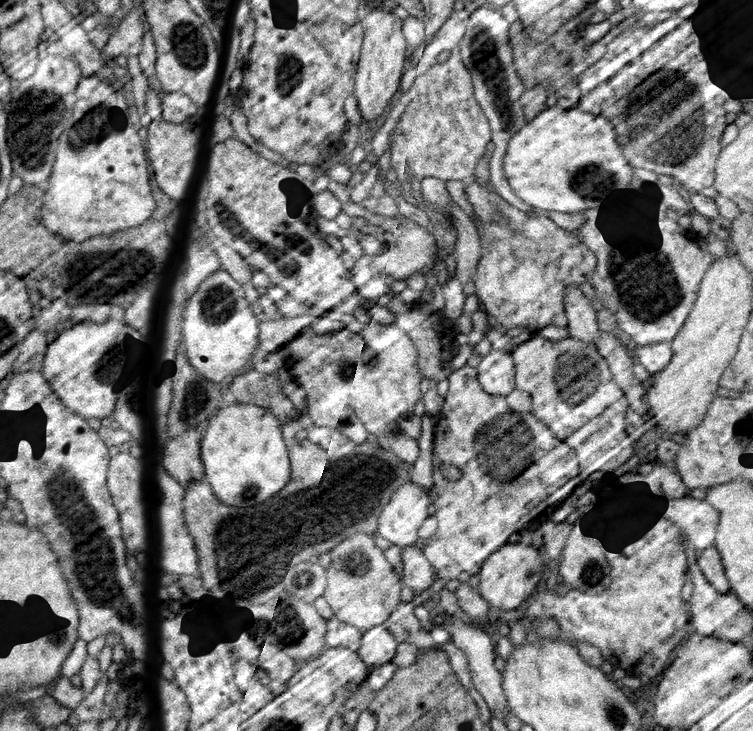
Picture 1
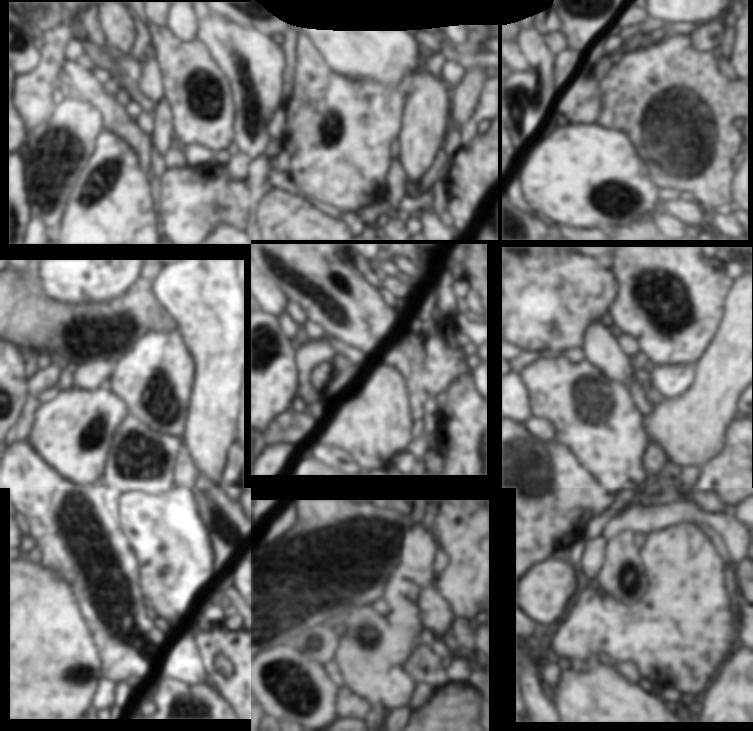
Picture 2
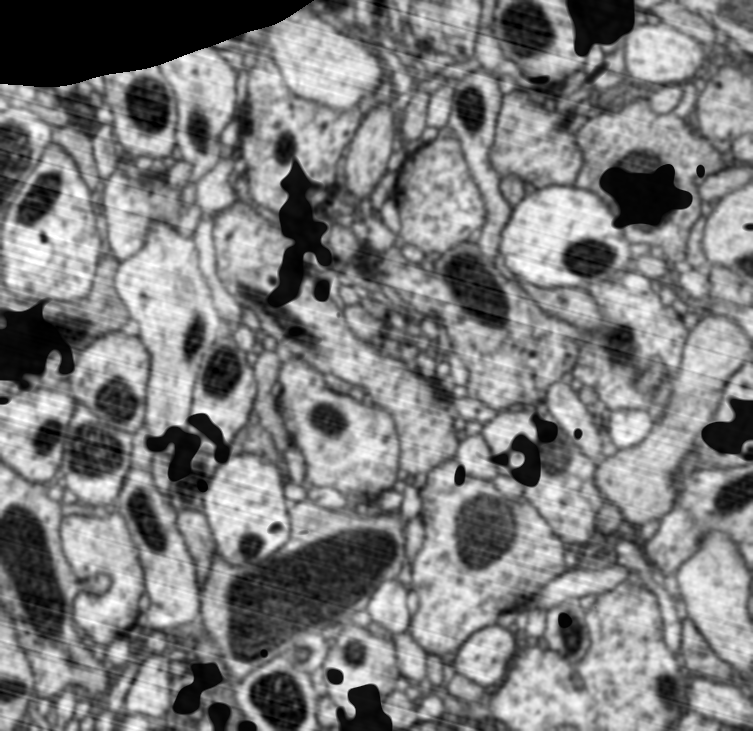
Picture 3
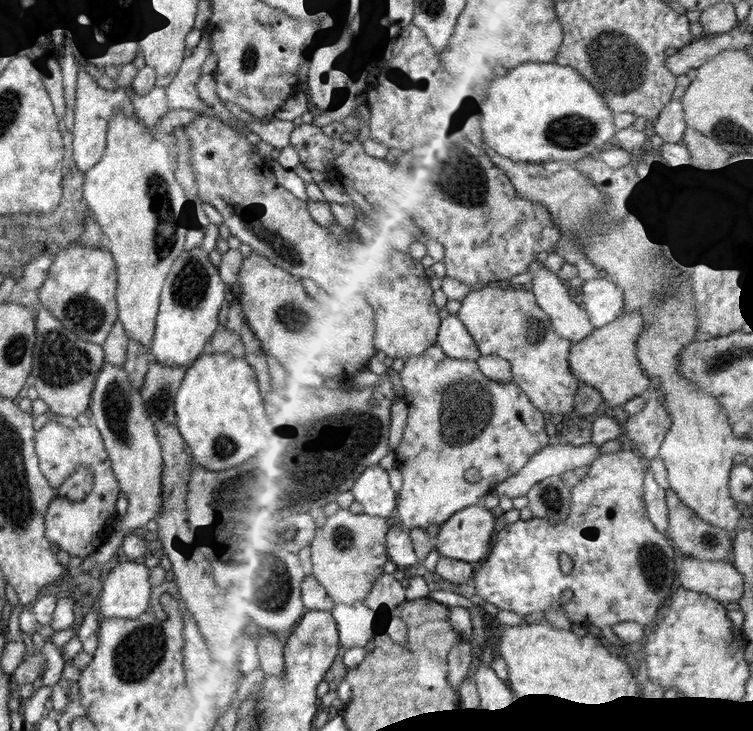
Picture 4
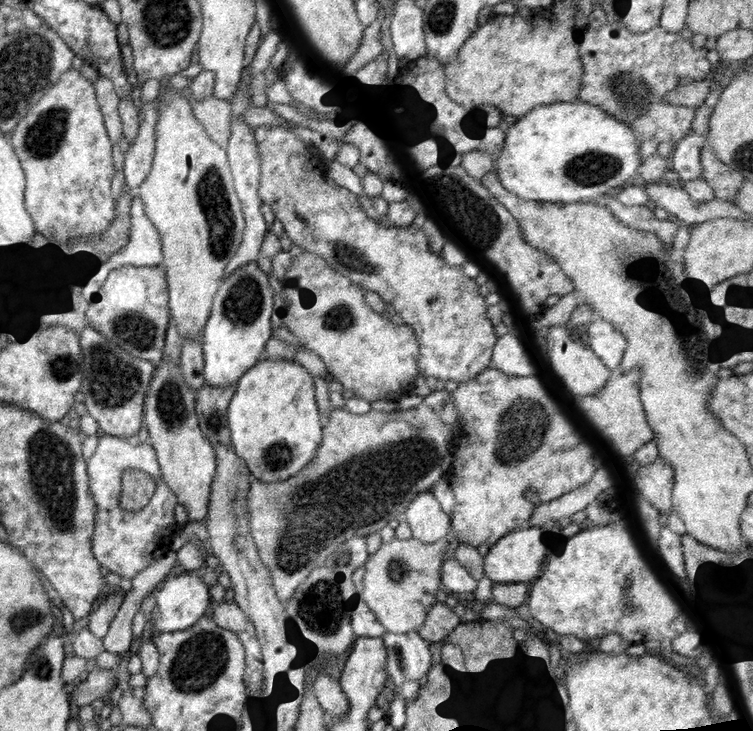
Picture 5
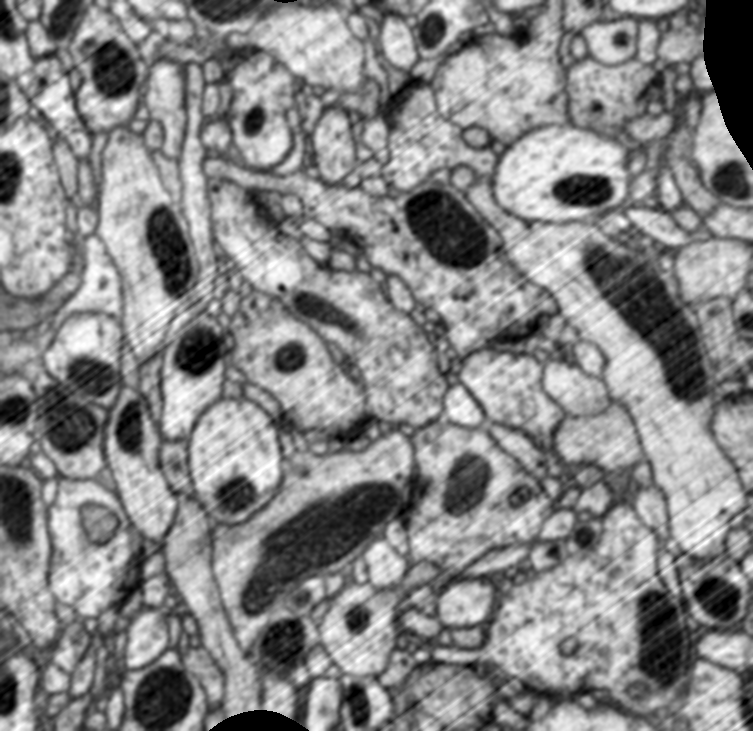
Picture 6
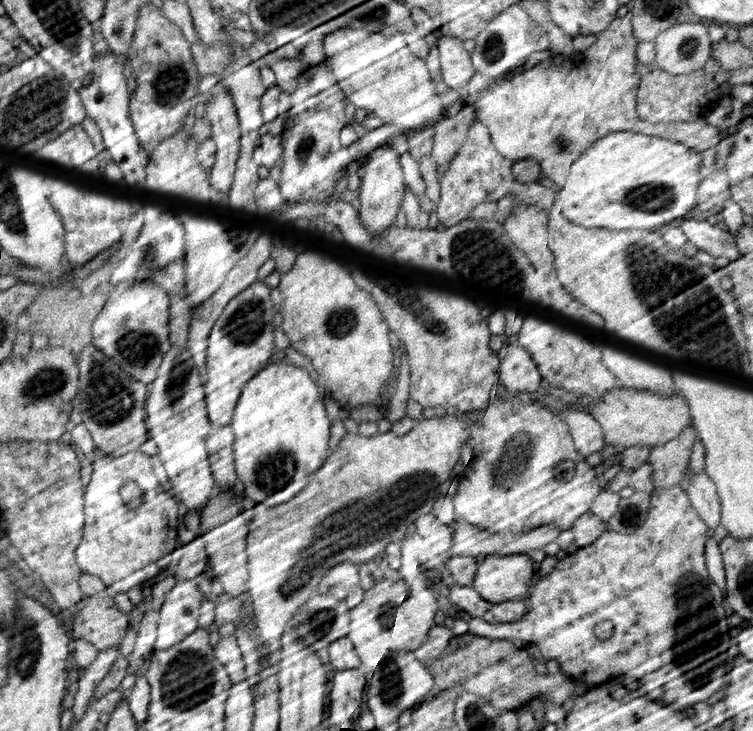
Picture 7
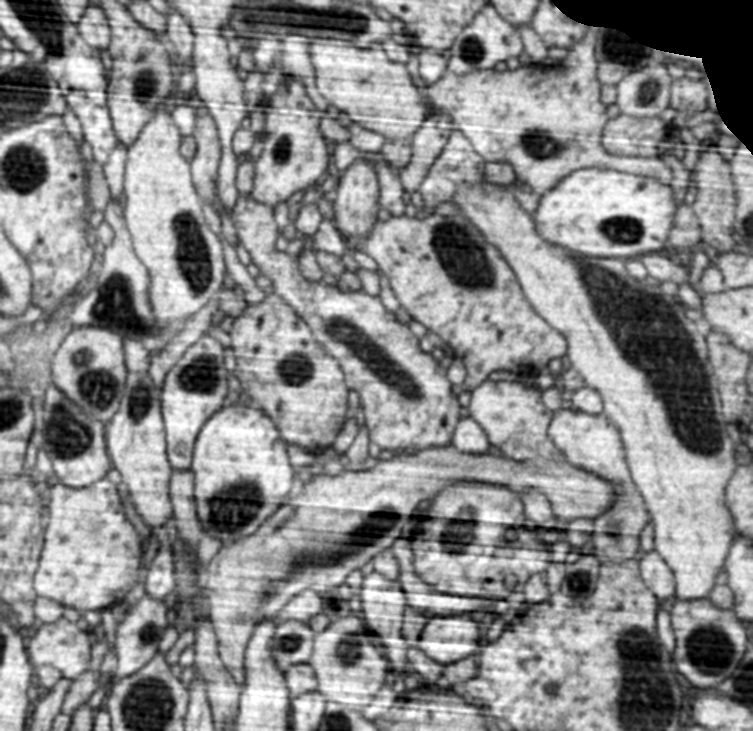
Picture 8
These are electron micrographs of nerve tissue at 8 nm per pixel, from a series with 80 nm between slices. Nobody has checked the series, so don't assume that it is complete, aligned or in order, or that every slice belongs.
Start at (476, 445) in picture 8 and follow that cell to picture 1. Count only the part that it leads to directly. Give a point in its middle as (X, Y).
(496, 373)

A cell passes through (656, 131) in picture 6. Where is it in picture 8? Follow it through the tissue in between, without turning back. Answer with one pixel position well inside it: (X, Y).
(546, 123)

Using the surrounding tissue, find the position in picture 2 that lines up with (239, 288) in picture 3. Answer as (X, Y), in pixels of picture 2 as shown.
(276, 269)

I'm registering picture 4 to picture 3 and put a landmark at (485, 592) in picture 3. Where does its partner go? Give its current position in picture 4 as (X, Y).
(468, 469)

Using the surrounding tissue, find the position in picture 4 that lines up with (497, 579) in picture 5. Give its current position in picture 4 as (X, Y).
(445, 557)

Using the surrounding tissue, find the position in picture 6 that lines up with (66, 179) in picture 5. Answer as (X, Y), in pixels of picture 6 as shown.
(20, 222)

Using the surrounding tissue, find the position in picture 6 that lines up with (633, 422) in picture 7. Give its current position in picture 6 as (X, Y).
(581, 453)

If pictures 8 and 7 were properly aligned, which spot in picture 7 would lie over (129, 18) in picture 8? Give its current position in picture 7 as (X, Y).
(153, 18)

